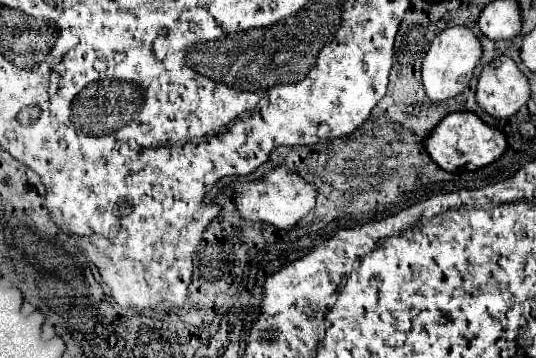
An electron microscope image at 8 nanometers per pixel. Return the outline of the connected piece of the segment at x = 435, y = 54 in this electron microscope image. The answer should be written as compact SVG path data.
M448 27L442 33L438 33L428 49L428 53L424 55L424 63L422 63L422 85L426 95L438 103L450 97L456 97L470 81L474 67L478 65L482 57L482 47L480 41L476 39L474 33L470 33L470 29L466 27Z

